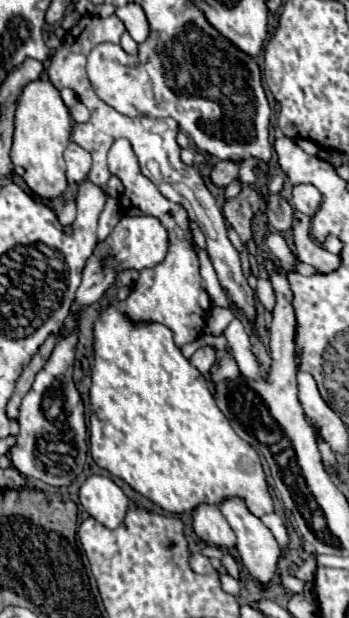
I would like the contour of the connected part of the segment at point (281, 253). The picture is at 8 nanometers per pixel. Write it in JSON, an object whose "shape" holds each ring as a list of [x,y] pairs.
{"shape":[[[271,233],[265,237],[269,251],[277,257],[277,261],[281,261],[281,265],[285,265],[285,271],[295,271],[295,253],[291,251],[291,247],[287,245],[287,241],[279,235],[279,233]]]}

